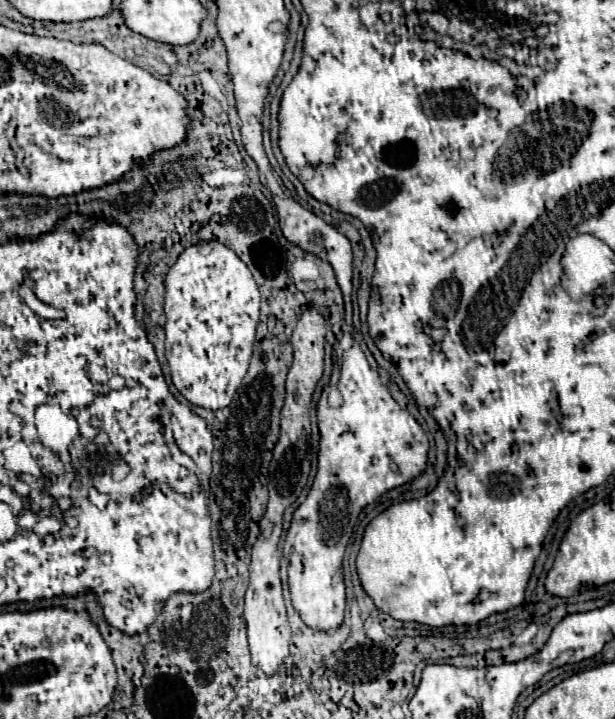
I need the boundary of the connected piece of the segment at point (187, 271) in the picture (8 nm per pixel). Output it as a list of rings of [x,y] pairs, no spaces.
[[[200,241],[180,255],[165,279],[166,359],[176,389],[198,407],[218,411],[230,405],[248,371],[260,293],[242,259],[218,241]]]

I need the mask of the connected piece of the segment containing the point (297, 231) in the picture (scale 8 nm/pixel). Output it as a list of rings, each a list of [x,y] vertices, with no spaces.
[[[270,171],[270,175],[274,175],[274,179],[276,179],[276,183],[270,185],[270,187],[272,187],[272,199],[274,199],[276,209],[278,209],[280,229],[282,229],[282,233],[284,233],[284,237],[286,237],[290,243],[302,247],[304,251],[322,257],[324,261],[328,261],[328,263],[334,267],[338,285],[340,285],[340,289],[342,289],[342,293],[344,293],[346,309],[350,309],[350,305],[352,305],[352,301],[350,301],[350,297],[352,297],[352,249],[350,249],[350,241],[348,241],[342,233],[338,233],[334,227],[330,227],[324,219],[316,217],[312,211],[308,211],[308,209],[304,209],[300,203],[296,203],[296,201],[290,197],[290,193],[288,193],[282,185],[278,185],[278,183],[280,183],[280,177],[278,177],[276,173]]]

